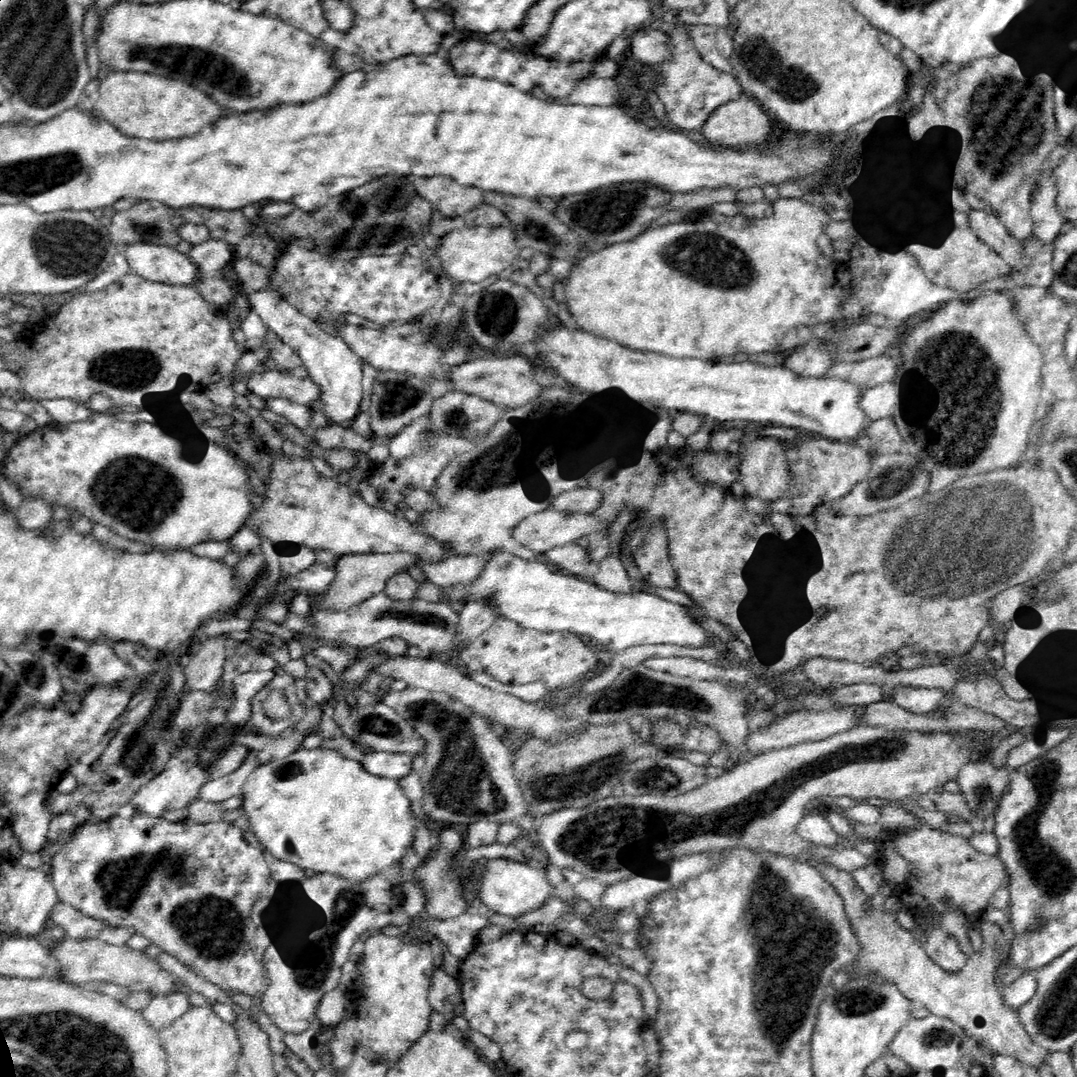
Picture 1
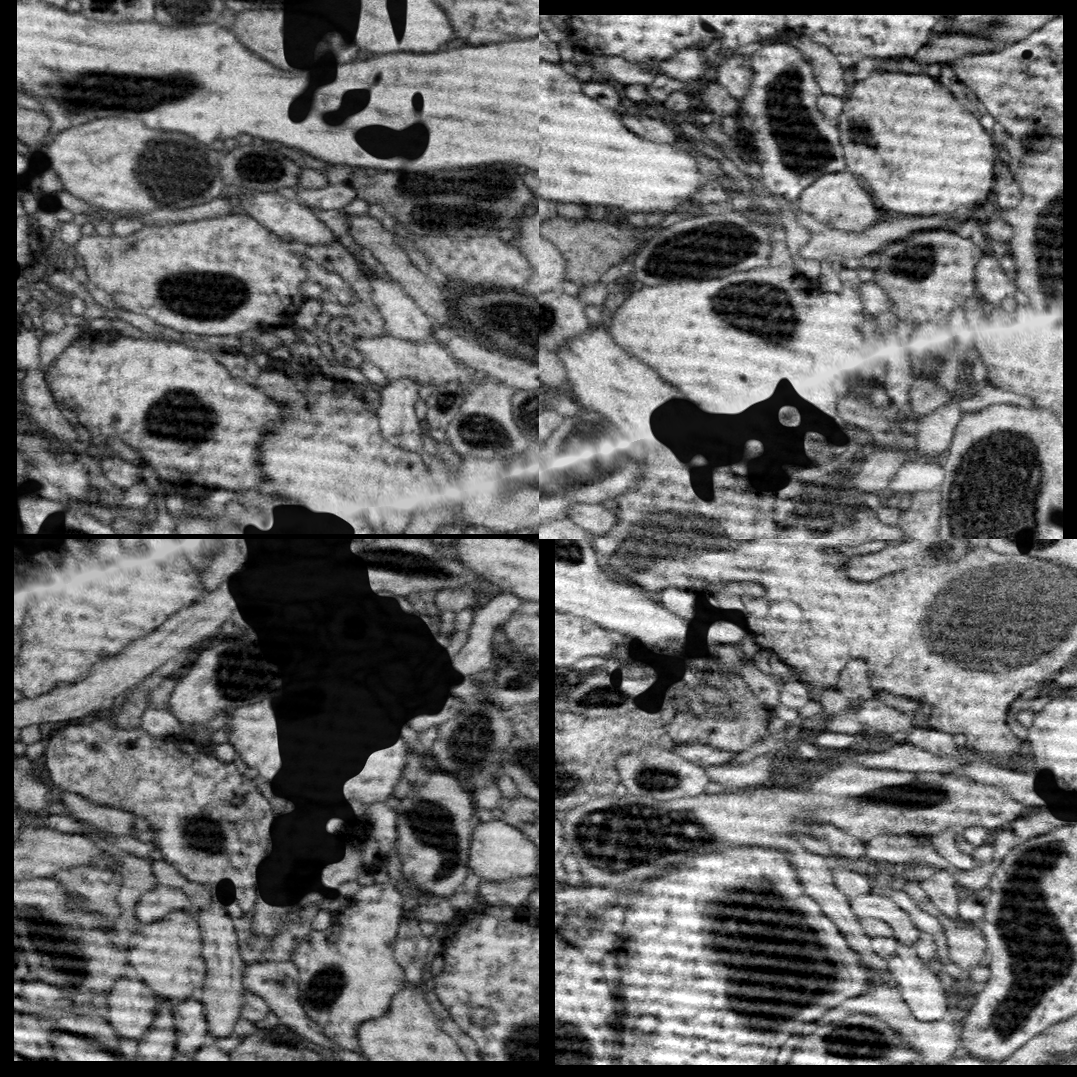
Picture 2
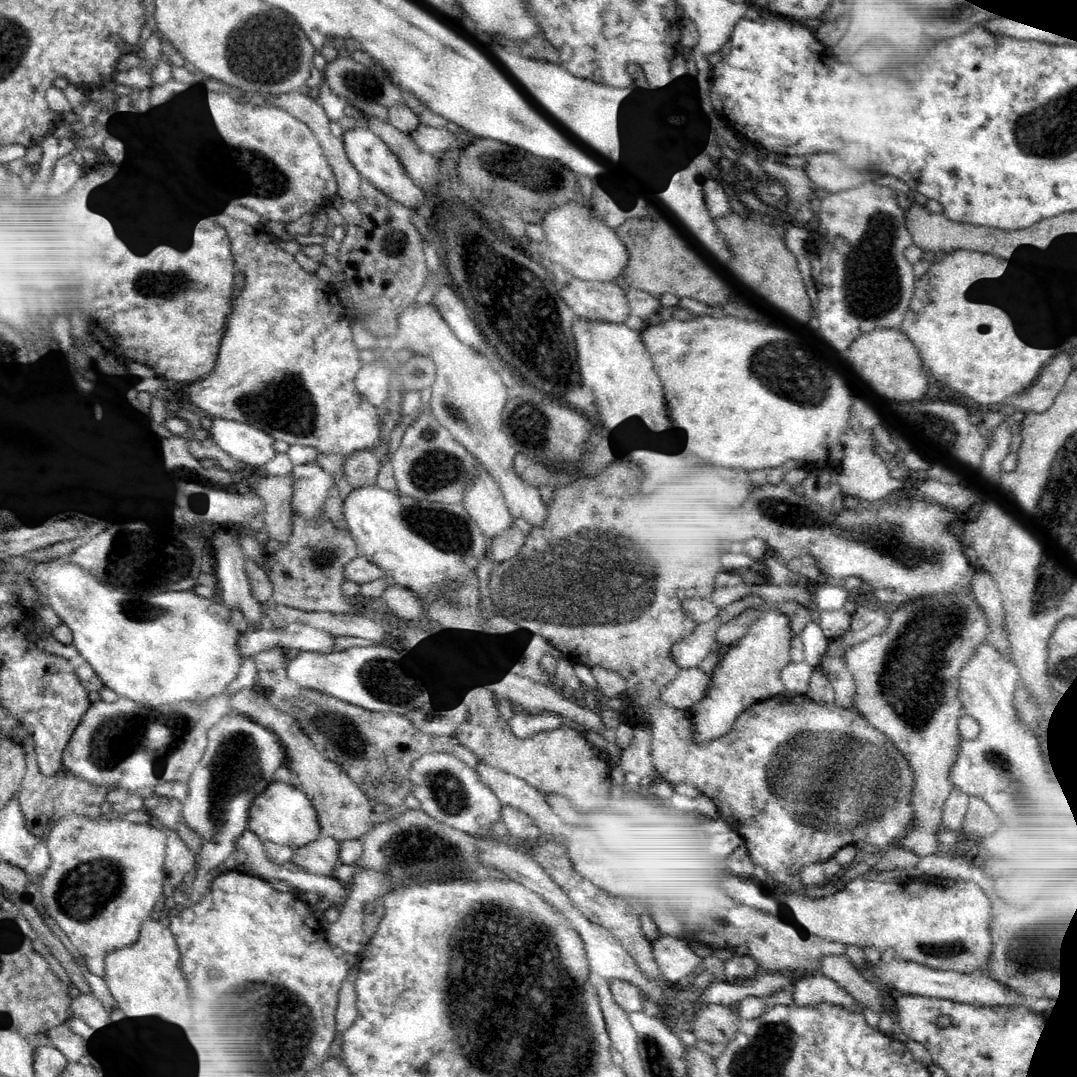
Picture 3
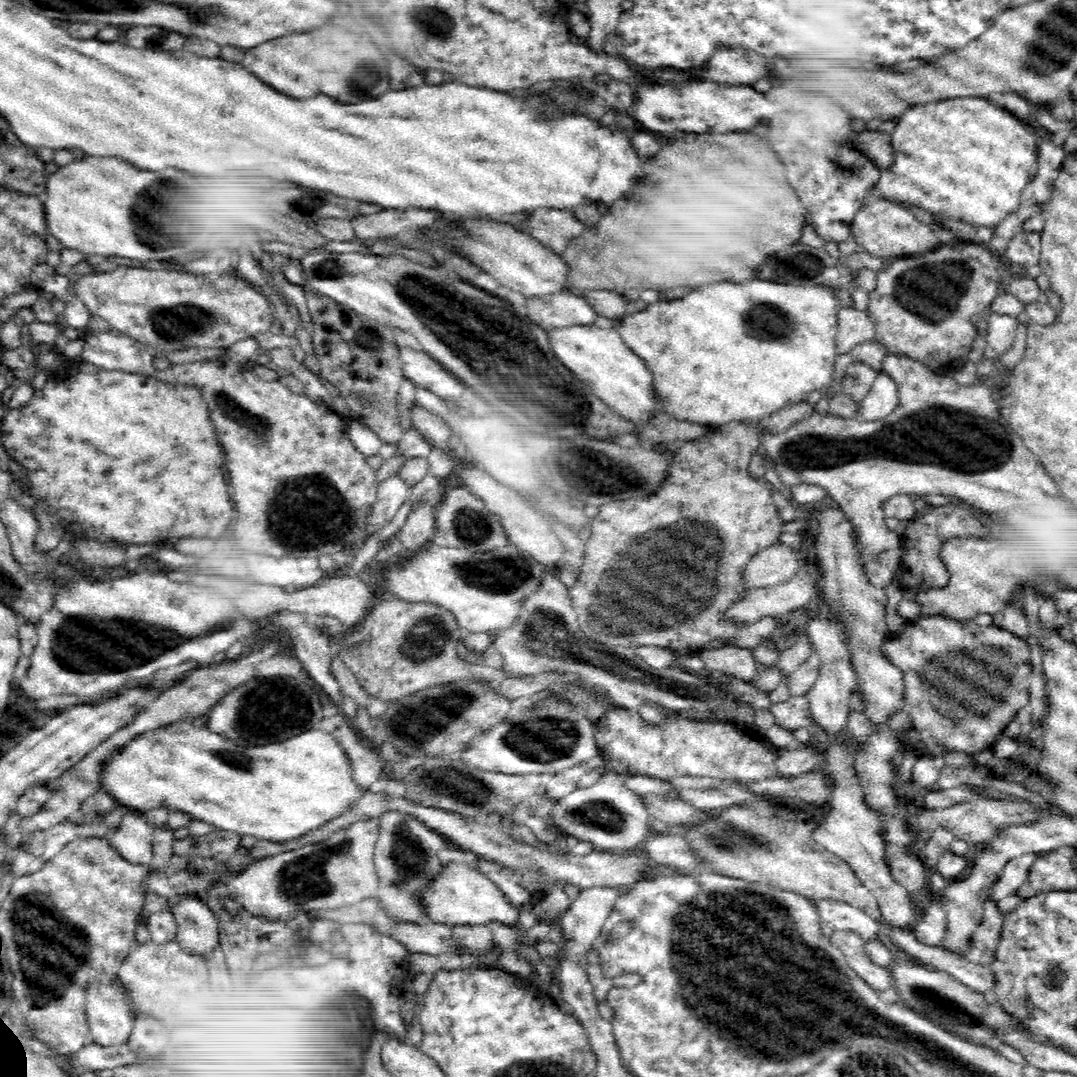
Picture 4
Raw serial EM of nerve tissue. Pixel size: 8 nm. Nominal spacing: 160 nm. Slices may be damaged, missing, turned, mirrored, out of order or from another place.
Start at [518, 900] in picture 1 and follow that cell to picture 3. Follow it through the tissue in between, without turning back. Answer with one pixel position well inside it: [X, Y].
[283, 814]

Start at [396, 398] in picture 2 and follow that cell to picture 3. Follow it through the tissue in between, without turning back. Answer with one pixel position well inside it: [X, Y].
[373, 383]

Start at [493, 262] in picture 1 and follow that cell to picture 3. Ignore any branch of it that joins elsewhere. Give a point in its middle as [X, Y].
[589, 250]

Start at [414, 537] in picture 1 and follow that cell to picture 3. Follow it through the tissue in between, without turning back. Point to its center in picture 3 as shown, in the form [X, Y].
[286, 364]

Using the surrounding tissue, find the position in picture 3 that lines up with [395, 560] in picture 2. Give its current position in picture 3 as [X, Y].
[307, 513]

